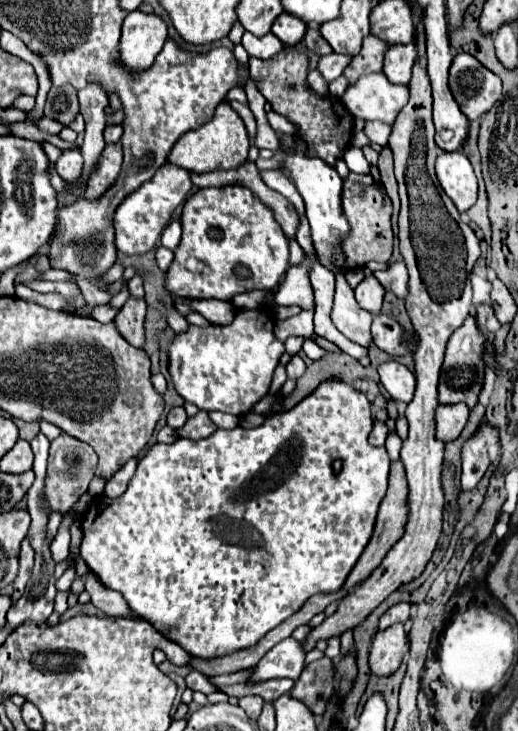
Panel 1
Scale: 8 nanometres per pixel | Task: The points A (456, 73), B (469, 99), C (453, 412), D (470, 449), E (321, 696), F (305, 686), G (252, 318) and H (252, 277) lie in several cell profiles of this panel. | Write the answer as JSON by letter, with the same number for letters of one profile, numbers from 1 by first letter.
{"A":1,"B":1,"C":2,"D":3,"E":4,"F":4,"G":5,"H":6}

